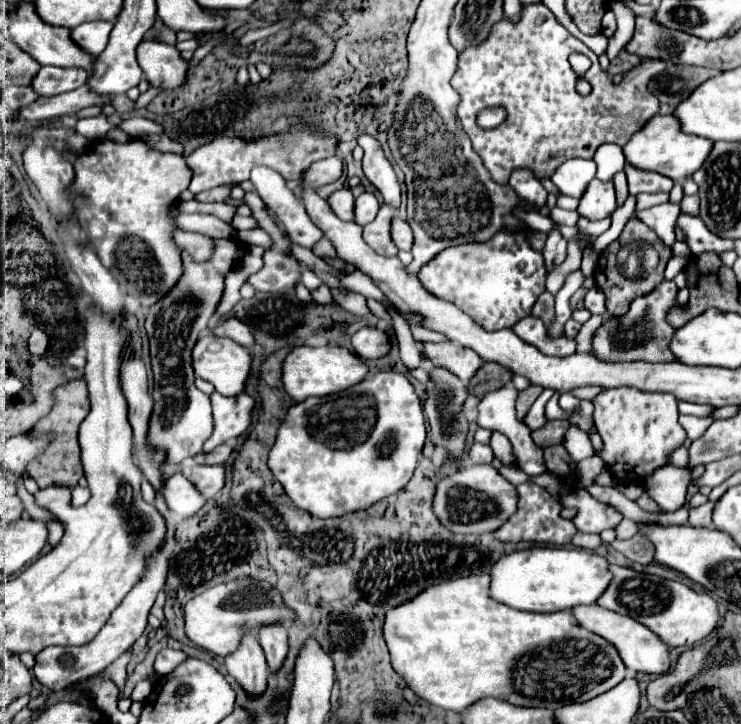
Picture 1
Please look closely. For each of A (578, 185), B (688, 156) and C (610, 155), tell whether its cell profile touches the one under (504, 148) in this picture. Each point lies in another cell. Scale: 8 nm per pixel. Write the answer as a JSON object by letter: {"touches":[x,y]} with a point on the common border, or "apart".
{"A":{"touches":[568,160]},"B":{"touches":[637,130]},"C":{"touches":[603,145]}}

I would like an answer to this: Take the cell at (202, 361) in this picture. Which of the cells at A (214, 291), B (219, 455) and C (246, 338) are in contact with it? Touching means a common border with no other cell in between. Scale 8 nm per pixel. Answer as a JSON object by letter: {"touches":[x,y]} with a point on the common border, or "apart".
{"A":{"touches":[191,353]},"B":"apart","C":{"touches":[229,338]}}

